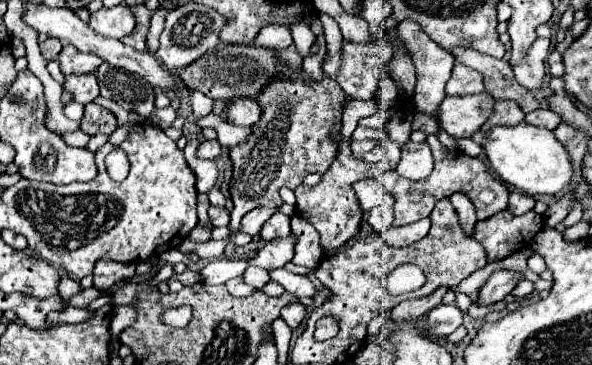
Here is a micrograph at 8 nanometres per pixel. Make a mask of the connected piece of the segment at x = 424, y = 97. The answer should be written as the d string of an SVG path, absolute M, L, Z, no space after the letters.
M404 20L398 24L398 38L404 42L406 49L411 55L412 62L416 66L416 88L414 88L414 96L412 96L412 104L416 112L424 112L430 116L436 116L436 108L440 106L440 100L444 100L444 86L452 74L454 68L454 56L444 48L441 48L435 42L422 42L422 32L420 26L414 20Z

